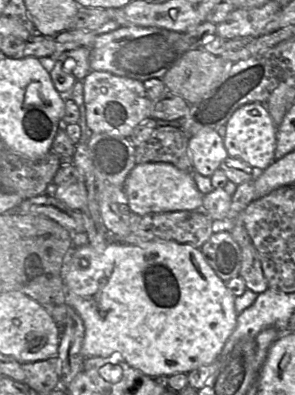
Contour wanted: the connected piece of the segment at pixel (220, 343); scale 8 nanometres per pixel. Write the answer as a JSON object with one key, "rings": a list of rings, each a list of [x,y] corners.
{"rings":[[[152,240],[140,245],[109,242],[103,251],[96,251],[88,244],[77,248],[71,247],[62,261],[61,278],[65,290],[66,303],[78,313],[84,325],[84,339],[81,347],[82,356],[85,359],[90,357],[119,356],[128,365],[152,378],[158,376],[169,377],[177,373],[188,374],[201,366],[217,362],[224,345],[237,325],[238,314],[235,309],[235,296],[231,294],[226,283],[216,275],[206,262],[200,249],[190,244],[181,244],[170,240]]]}

